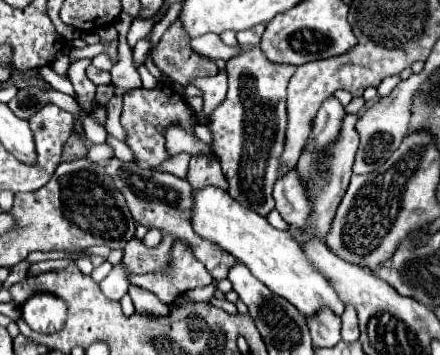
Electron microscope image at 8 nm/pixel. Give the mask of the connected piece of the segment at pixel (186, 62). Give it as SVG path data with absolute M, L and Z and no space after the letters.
M173 22L163 34L161 42L153 50L153 60L163 74L181 86L185 86L191 78L215 76L219 72L213 60L203 58L191 50L189 36L181 32L181 24L177 22Z

